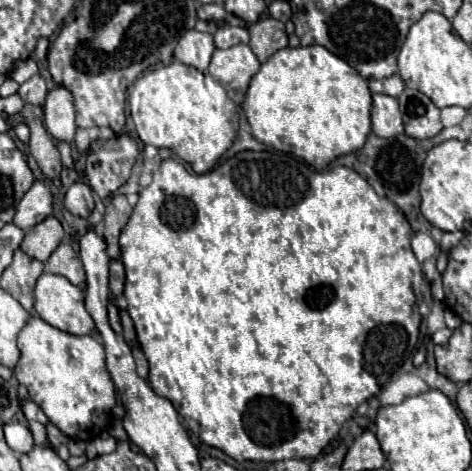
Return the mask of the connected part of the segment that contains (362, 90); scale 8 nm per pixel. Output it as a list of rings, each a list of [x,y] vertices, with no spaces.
[[[322,45],[286,47],[276,51],[266,63],[262,63],[260,71],[252,77],[242,105],[248,123],[252,127],[252,135],[260,143],[302,157],[318,171],[324,169],[336,157],[352,153],[364,145],[370,133],[370,107],[372,107],[372,97],[368,81],[360,77],[346,61],[330,53]]]

